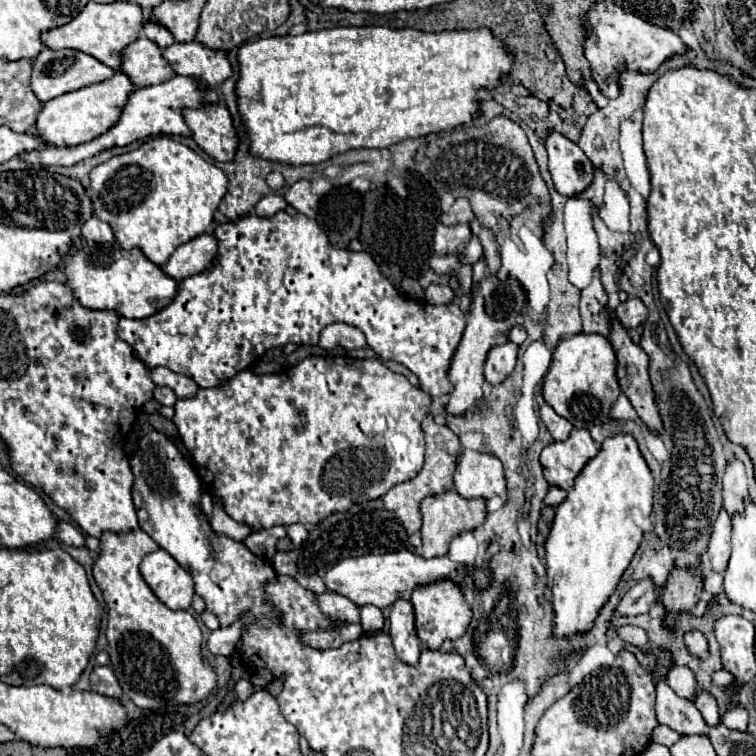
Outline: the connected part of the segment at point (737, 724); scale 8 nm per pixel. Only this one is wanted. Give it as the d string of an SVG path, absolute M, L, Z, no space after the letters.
M730 707L720 719L722 719L722 723L724 723L728 729L746 731L746 725L748 725L748 713L746 713L746 709Z

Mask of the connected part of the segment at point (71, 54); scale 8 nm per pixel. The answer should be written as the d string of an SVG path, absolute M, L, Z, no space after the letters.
M44 49L34 65L32 65L32 77L30 77L30 87L34 91L34 95L40 99L40 101L50 101L58 95L64 95L68 91L76 91L76 89L82 89L86 85L92 85L92 83L100 83L100 81L106 81L114 75L116 71L106 67L104 63L96 61L94 57L86 55L86 53L80 53L80 51L74 51L74 49L60 49L60 51L52 51L52 49Z

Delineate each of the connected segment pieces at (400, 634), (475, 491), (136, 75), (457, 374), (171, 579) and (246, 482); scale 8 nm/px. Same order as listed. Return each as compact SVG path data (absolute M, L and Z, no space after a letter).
M396 601L390 611L390 637L394 641L396 655L408 663L416 665L420 655L420 639L416 635L416 623L414 623L414 607L410 601Z
M470 449L460 451L454 473L454 485L456 491L466 499L474 497L490 499L494 495L506 499L506 479L502 463L496 455L484 451L482 453Z
M140 37L122 49L118 71L128 75L136 87L158 85L174 77L170 63L162 59L162 49L146 37Z
M486 275L478 281L478 285L474 287L474 299L472 299L472 305L468 311L466 331L462 335L462 341L454 353L454 359L452 359L452 365L448 371L448 379L454 385L454 391L446 405L448 413L462 415L462 413L470 411L476 401L482 399L482 385L484 385L482 369L486 363L486 355L488 355L490 347L502 345L508 341L510 329L518 325L518 317L524 313L526 303L528 303L526 291L510 275L506 279L500 279L498 275Z
M156 549L140 563L140 573L154 595L172 611L190 609L194 597L194 581L176 559L164 549Z
M308 357L294 365L290 371L276 373L276 375L256 375L252 371L240 371L234 379L230 379L224 387L212 387L212 389L200 389L196 397L192 399L180 399L176 401L174 409L174 423L178 427L178 433L190 451L194 463L200 467L198 475L202 479L202 485L208 493L214 493L222 497L226 513L238 521L252 525L254 529L270 529L274 525L294 525L302 523L304 527L314 527L318 521L326 519L332 513L342 513L350 509L356 503L364 503L370 499L378 499L386 495L396 483L408 481L424 465L424 433L422 433L422 419L430 411L432 397L420 391L418 387L412 387L404 375L398 375L384 367L378 359L350 359L350 357Z

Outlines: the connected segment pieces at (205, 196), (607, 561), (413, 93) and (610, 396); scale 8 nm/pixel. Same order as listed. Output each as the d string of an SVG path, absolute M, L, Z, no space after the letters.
M170 137L148 139L138 149L90 171L94 215L110 223L122 249L138 247L154 265L164 265L176 247L212 229L214 211L226 187L228 179L222 169Z
M630 435L606 439L600 447L600 453L590 459L582 473L576 477L576 483L568 491L566 501L560 503L556 509L554 525L546 539L546 585L552 591L552 635L556 639L570 639L594 629L600 609L614 593L620 577L624 575L642 541L642 529L636 525L634 519L648 517L652 513L652 495L652 473L644 457L640 455L636 441Z
M336 27L336 29L322 29L322 31L308 31L308 33L302 33L302 35L284 35L284 37L270 37L270 39L258 39L258 41L250 41L250 43L244 43L240 49L238 49L238 67L240 67L240 77L236 81L236 97L238 97L238 113L240 113L240 119L242 119L242 125L248 133L248 139L250 139L250 155L254 157L262 157L262 159L274 159L274 163L290 163L292 167L296 165L316 165L316 163L324 163L328 161L330 157L334 155L340 155L340 153L346 153L350 149L362 149L362 147L368 147L368 149L384 149L384 147L390 147L398 141L404 141L408 137L422 137L422 135L428 135L428 133L440 133L440 131L446 131L446 129L454 129L458 125L464 125L464 123L470 123L476 113L478 113L478 99L476 99L476 91L478 89L492 89L500 83L500 79L510 71L512 67L512 57L506 53L506 47L504 43L496 41L492 37L492 33L488 29L474 29L474 31L442 31L442 33L424 33L424 31L418 31L418 29L390 29L390 27Z
M586 333L562 339L552 353L552 363L544 377L542 395L546 403L574 427L592 429L594 425L602 425L608 417L612 401L620 395L616 381L616 355L608 339Z

